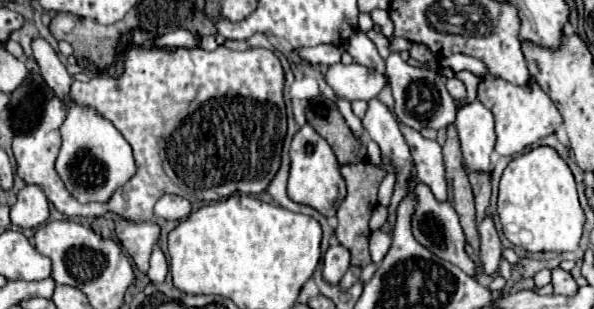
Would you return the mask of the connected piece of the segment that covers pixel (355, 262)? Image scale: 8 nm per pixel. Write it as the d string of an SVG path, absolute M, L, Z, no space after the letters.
M359 162L359 164L347 164L347 166L341 166L341 176L347 184L347 196L345 200L339 204L337 208L337 228L335 228L335 236L337 236L337 242L341 246L345 246L349 252L351 252L351 266L357 266L357 268L363 268L371 262L371 256L367 252L367 246L369 246L369 218L371 218L371 212L373 208L377 206L377 188L385 176L385 170L373 166L371 162Z

